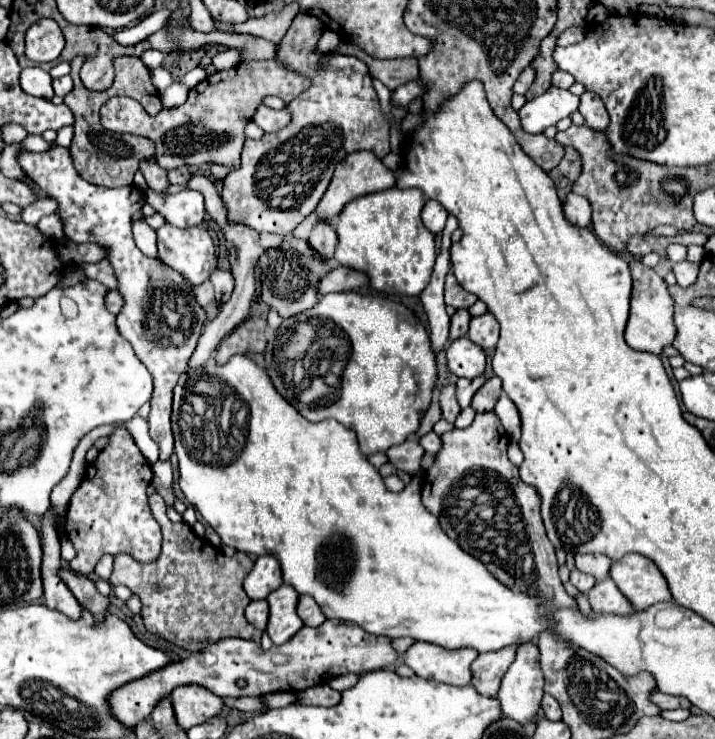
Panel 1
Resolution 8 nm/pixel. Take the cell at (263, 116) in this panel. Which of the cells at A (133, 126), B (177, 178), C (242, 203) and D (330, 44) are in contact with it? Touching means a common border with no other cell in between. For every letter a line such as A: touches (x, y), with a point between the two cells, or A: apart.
A: touches (255, 111)
B: apart
C: touches (286, 122)
D: apart

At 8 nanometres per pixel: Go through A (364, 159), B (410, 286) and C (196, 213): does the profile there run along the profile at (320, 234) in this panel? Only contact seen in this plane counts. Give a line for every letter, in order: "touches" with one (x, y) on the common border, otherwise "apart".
A: touches (324, 221)
B: touches (336, 241)
C: apart

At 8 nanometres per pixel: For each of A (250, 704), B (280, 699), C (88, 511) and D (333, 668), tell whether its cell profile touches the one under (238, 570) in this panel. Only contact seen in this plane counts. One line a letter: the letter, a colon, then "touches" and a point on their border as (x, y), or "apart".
A: apart
B: apart
C: touches (160, 544)
D: touches (225, 639)

